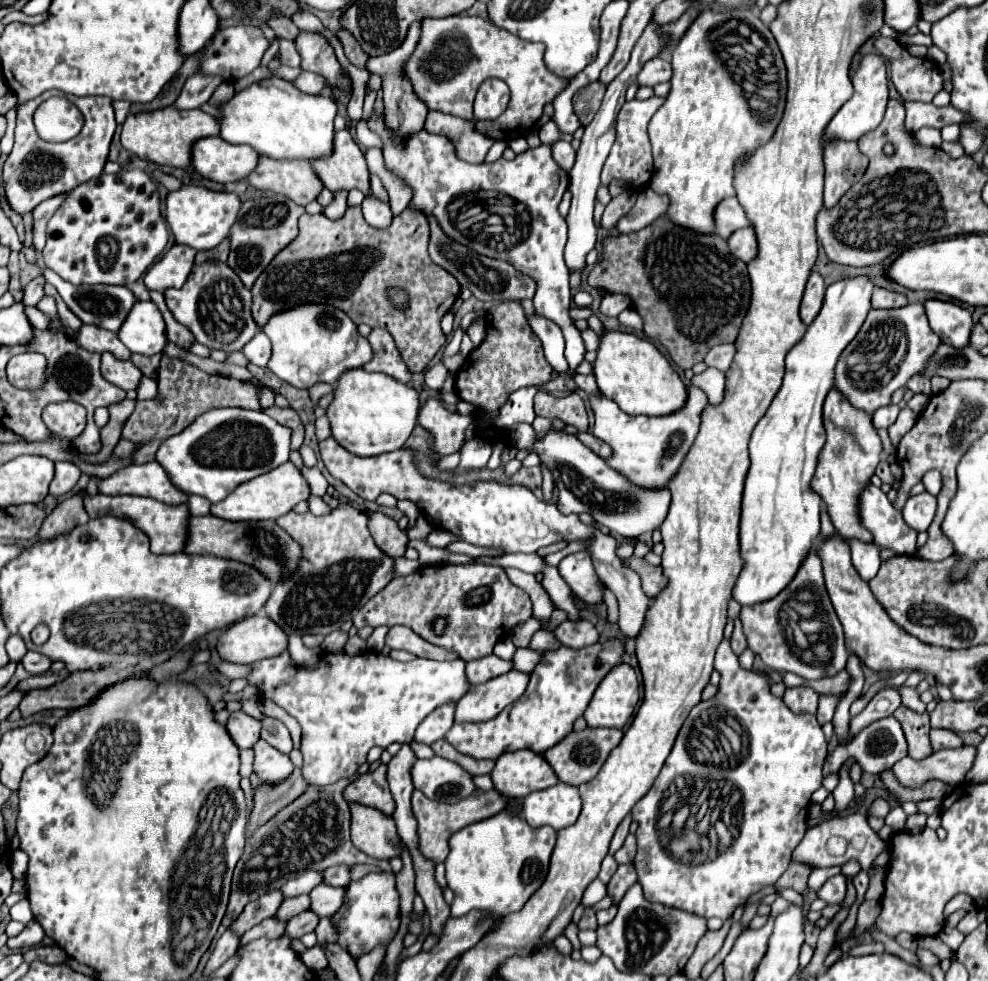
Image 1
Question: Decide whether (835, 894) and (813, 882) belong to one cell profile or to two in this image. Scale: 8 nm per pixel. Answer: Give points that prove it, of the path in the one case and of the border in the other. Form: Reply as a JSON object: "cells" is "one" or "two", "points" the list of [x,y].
{"cells":"two","points":[[817,891],[820,891],[821,886],[829,878],[841,873]]}

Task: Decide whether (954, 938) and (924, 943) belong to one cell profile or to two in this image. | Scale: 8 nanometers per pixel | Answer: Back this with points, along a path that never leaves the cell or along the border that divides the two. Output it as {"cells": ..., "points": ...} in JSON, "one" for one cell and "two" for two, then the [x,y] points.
{"cells":"two","points":[[940,935],[940,938],[944,940],[947,946],[949,946],[949,948],[951,948],[951,950],[954,953]]}

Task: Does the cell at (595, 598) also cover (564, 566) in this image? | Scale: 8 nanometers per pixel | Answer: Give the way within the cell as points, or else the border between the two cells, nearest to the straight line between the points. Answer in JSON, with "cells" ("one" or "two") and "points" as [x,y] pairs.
{"cells":"one","points":[[594,593],[574,576]]}

